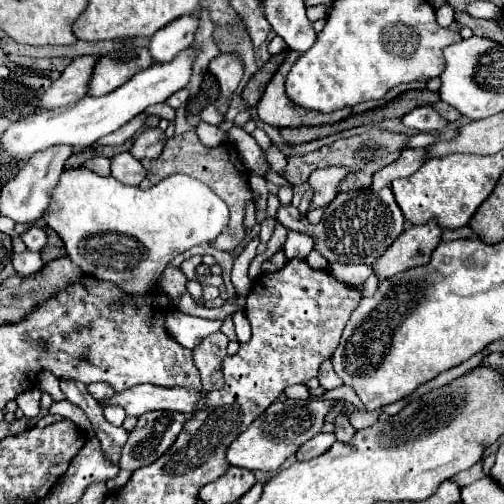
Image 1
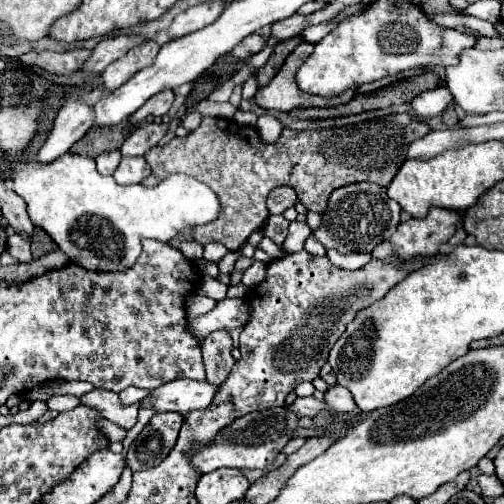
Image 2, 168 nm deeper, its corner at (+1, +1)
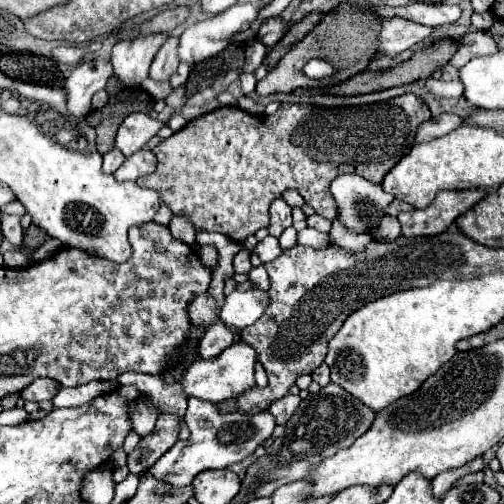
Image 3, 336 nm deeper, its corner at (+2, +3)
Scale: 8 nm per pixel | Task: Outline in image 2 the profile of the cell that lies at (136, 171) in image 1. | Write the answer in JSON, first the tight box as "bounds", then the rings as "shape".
{"bounds":[113,156,151,184],"shape":[[[123,156],[113,178],[117,180],[117,184],[135,184],[135,182],[141,182],[143,178],[147,178],[149,174],[151,174],[151,168],[145,162],[145,158]]]}

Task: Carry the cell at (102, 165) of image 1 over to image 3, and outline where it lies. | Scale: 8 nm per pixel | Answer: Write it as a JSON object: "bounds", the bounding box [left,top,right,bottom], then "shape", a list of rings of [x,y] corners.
{"bounds":[104,148,126,174],"shape":[[[118,148],[110,150],[108,154],[104,154],[104,172],[108,172],[108,174],[116,172],[122,166],[124,160],[126,160],[126,156]]]}

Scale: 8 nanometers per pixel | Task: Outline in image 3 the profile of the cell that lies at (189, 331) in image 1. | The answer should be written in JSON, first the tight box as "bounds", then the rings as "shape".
{"bounds":[220,288,270,330],"shape":[[[260,288],[248,290],[248,292],[236,290],[226,298],[226,302],[220,310],[220,318],[226,324],[232,324],[238,330],[242,330],[242,328],[254,324],[262,316],[268,302],[270,302],[270,296]]]}

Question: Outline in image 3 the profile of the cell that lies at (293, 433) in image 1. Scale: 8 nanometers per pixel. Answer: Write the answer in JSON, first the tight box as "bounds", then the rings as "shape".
{"bounds":[148,398,276,488],"shape":[[[188,398],[188,410],[184,416],[188,430],[192,432],[190,440],[178,440],[166,458],[160,458],[154,466],[150,466],[148,474],[156,480],[168,482],[176,488],[192,484],[194,476],[202,470],[226,468],[242,458],[250,456],[264,440],[270,438],[276,422],[270,412],[258,414],[242,414],[242,412],[220,412],[214,402],[202,402],[200,398]]]}

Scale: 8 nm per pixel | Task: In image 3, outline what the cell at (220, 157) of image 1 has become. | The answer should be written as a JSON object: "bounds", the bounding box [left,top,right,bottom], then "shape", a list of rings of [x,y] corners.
{"bounds":[138,92,428,242],"shape":[[[410,92],[384,102],[344,108],[284,102],[272,116],[252,116],[240,108],[224,106],[190,120],[182,130],[162,140],[154,148],[158,158],[154,174],[140,178],[138,184],[142,188],[158,190],[162,202],[174,214],[186,214],[196,230],[220,232],[230,240],[244,242],[250,234],[268,226],[268,206],[288,188],[298,190],[316,214],[334,220],[338,216],[338,206],[330,194],[330,182],[340,174],[360,174],[380,184],[384,174],[412,150],[416,130],[428,118],[428,106]]]}

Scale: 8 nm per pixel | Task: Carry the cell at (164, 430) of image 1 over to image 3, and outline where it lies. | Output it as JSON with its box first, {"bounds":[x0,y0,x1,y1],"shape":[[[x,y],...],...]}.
{"bounds":[128,414,180,476],"shape":[[[160,414],[152,434],[144,436],[136,450],[128,456],[128,470],[136,476],[146,472],[162,454],[166,454],[178,440],[180,418],[174,414]]]}

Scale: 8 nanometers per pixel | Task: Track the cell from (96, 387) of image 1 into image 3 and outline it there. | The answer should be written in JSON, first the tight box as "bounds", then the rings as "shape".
{"bounds":[20,378,60,402],"shape":[[[40,378],[40,380],[34,380],[34,384],[30,384],[20,396],[22,396],[24,400],[42,402],[42,400],[52,400],[52,396],[54,396],[58,390],[60,390],[60,384],[58,384],[58,382]]]}

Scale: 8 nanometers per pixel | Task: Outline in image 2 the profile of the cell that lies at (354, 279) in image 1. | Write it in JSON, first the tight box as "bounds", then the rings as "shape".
{"bounds":[327,250,371,270],"shape":[[[327,250],[327,258],[339,268],[357,270],[357,268],[363,268],[371,260],[371,254],[347,254],[347,256],[343,256],[337,250]]]}

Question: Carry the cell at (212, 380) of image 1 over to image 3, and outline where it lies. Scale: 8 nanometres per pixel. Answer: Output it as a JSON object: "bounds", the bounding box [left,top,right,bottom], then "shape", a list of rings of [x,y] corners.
{"bounds":[198,324,234,358],"shape":[[[216,324],[216,326],[208,328],[208,332],[204,334],[204,338],[200,340],[198,350],[200,350],[200,356],[202,358],[216,358],[232,342],[234,342],[232,332],[224,324]]]}

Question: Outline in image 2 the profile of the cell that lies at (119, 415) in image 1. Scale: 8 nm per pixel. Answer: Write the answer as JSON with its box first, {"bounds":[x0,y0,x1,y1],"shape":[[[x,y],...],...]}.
{"bounds":[119,388,143,406],"shape":[[[125,388],[125,390],[119,394],[119,398],[121,398],[121,404],[125,404],[125,406],[137,404],[137,402],[143,400],[143,390],[141,390],[141,388]]]}

